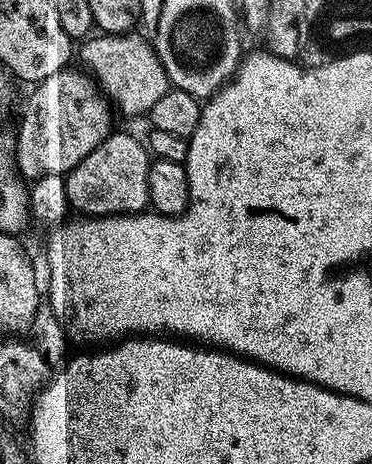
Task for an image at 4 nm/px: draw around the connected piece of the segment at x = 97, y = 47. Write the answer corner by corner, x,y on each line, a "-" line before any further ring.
98,33
87,38
81,47
82,59
87,63
85,66
99,80
102,78
106,82
105,90
109,92
112,99
112,94
114,94
113,102
116,105
118,102
119,107
126,115
145,116
152,109
152,105
156,105
156,101
160,101
160,97
164,97
164,93
168,93
172,89
168,73
145,34
108,35

